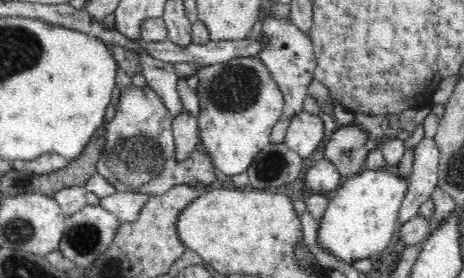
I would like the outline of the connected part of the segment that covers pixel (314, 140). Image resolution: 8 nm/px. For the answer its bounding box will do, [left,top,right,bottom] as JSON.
[284,111,323,160]

